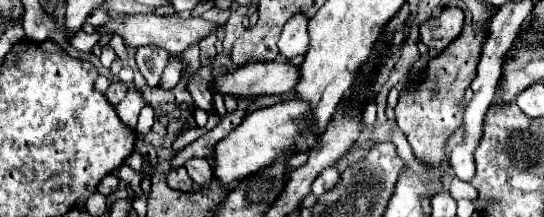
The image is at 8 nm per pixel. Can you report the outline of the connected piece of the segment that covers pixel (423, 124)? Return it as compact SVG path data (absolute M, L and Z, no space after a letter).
M487 18L483 24L465 24L461 34L437 58L429 60L429 64L421 69L421 80L413 86L410 76L403 86L399 102L395 106L397 124L413 146L417 160L427 166L439 166L447 158L447 140L463 124L461 104L465 98L465 86L471 84L471 80L476 76L481 50L487 42L489 24L491 18Z

